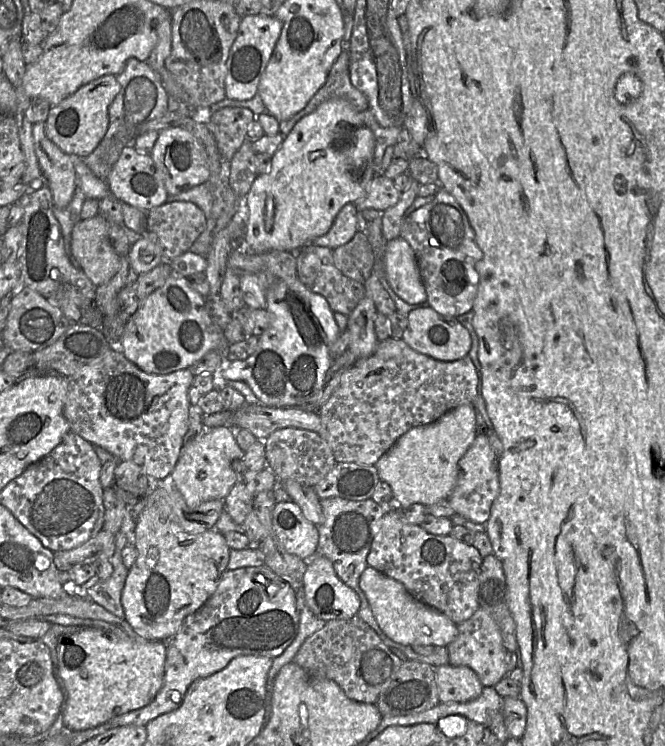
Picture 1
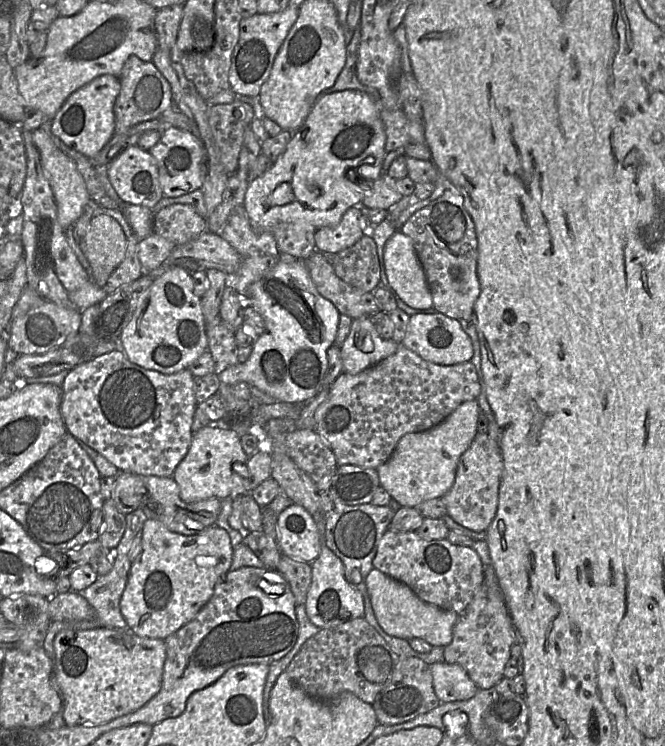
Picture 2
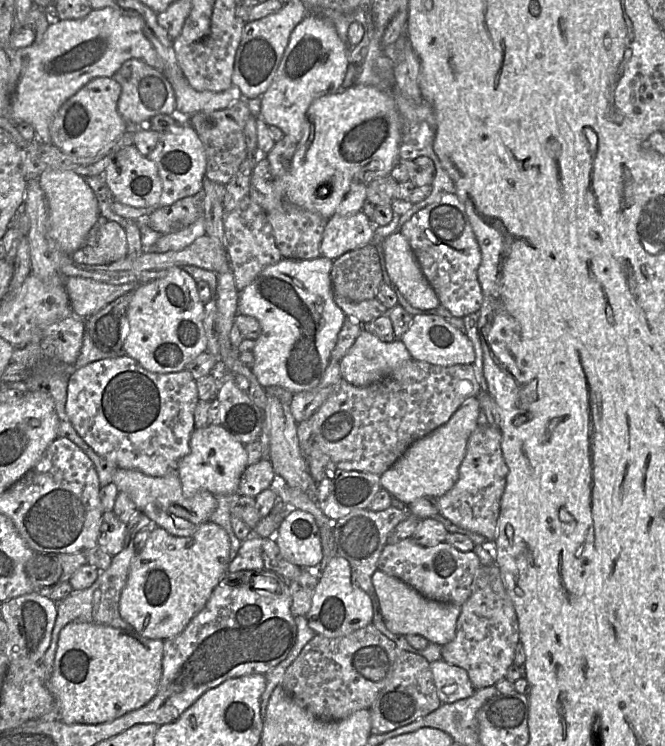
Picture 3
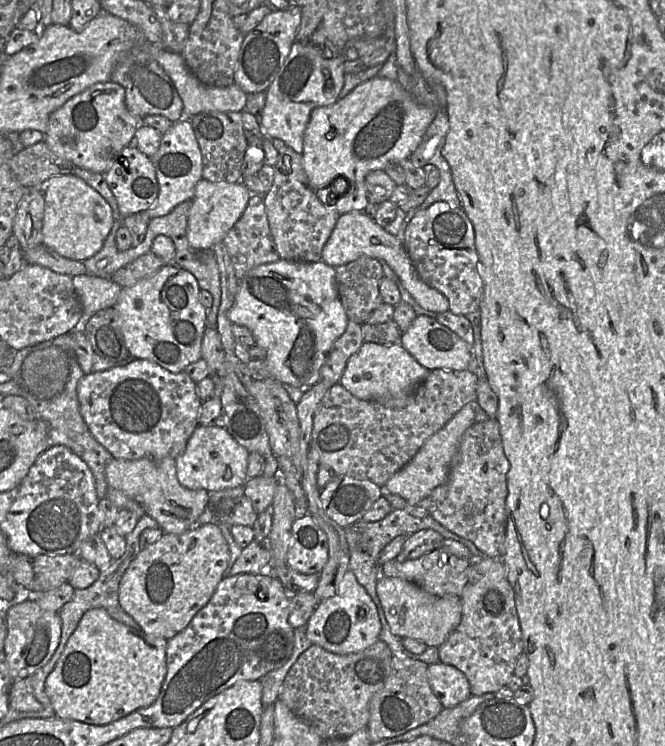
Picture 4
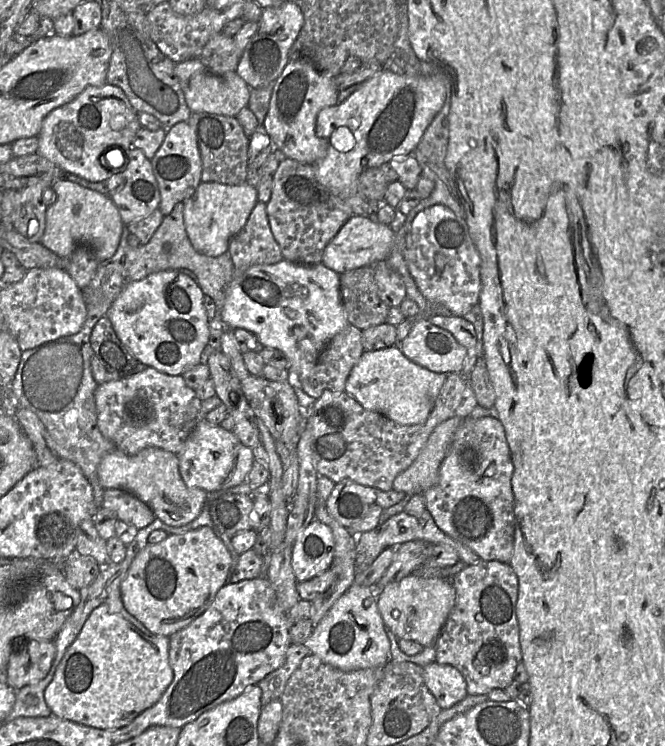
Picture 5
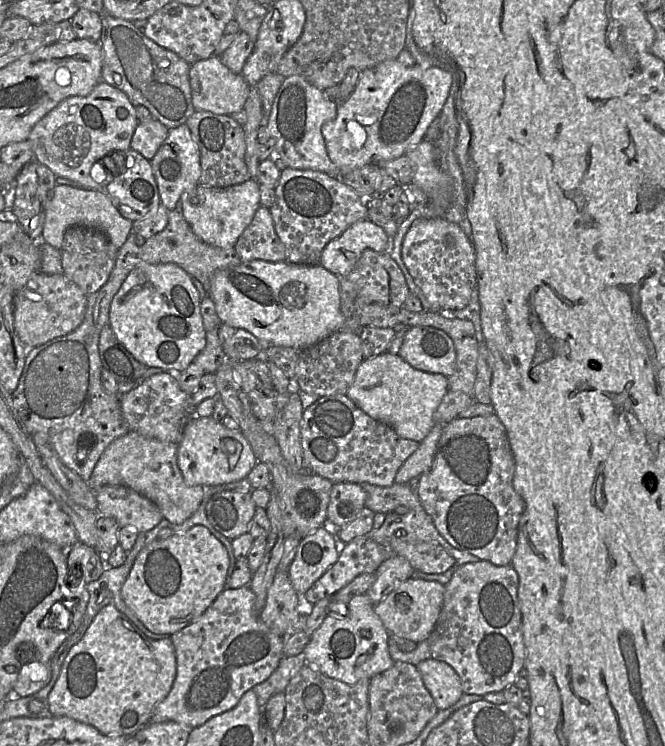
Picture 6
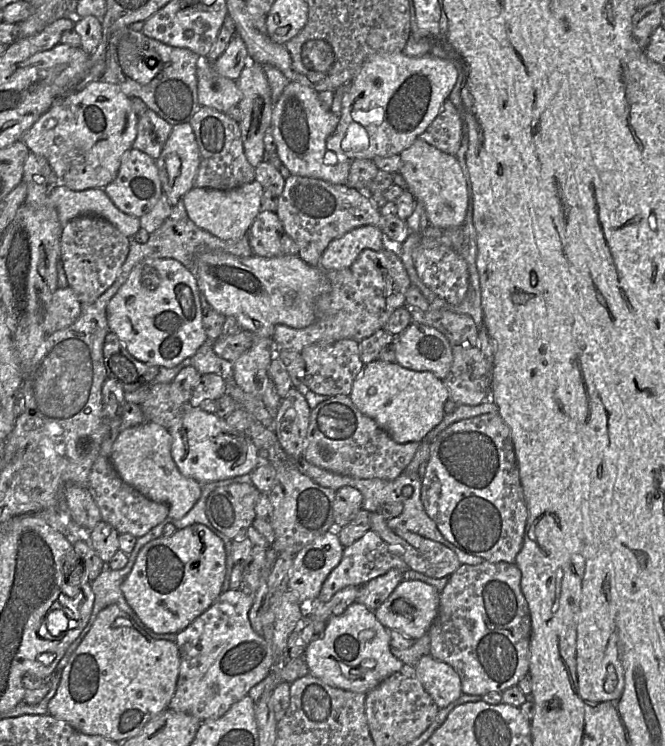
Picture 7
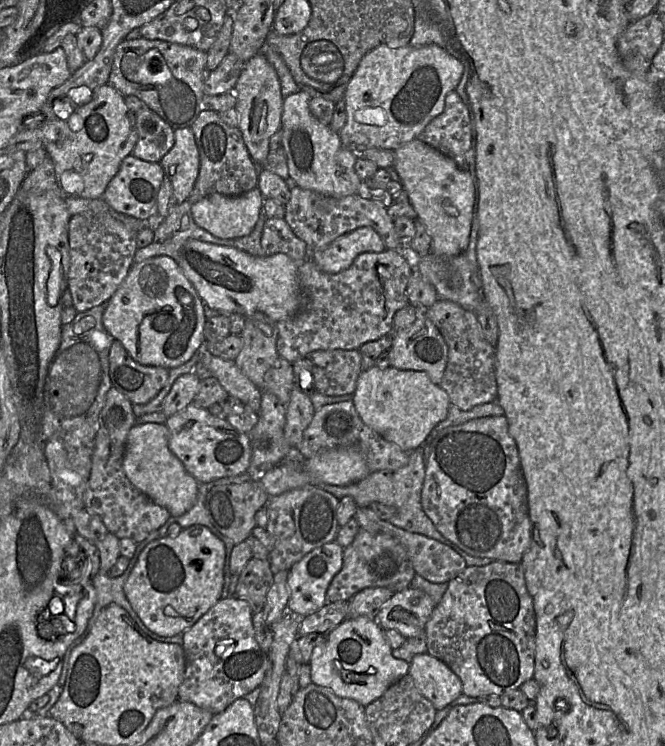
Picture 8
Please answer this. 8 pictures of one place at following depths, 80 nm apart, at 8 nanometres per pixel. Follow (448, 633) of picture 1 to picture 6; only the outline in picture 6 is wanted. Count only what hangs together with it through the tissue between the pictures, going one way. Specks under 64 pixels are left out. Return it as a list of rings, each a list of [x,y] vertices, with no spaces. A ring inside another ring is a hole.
[[[411,577],[403,581],[375,605],[374,611],[390,634],[410,639],[417,644],[430,638],[438,620],[445,586],[436,581]]]

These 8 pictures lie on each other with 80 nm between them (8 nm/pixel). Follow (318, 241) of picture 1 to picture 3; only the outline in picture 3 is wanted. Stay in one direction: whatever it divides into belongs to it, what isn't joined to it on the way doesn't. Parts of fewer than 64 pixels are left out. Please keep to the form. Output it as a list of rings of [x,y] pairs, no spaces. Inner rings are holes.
[[[361,211],[345,216],[333,216],[325,226],[320,254],[331,261],[343,254],[371,244],[375,225]]]

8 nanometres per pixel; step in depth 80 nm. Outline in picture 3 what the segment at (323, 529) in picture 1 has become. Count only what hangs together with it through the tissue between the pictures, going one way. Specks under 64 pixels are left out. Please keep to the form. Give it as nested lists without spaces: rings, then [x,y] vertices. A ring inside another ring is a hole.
[[[392,506],[383,511],[372,511],[369,509],[355,510],[336,521],[333,521],[331,523],[331,529],[335,544],[335,553],[349,563],[352,583],[358,585],[358,587],[360,587],[371,598],[373,606],[372,624],[380,633],[395,643],[397,654],[398,651],[413,653],[424,657],[429,663],[431,663],[442,660],[442,646],[429,643],[424,650],[417,650],[409,645],[405,636],[391,633],[386,628],[383,621],[379,602],[372,584],[372,575],[377,570],[378,560],[383,548],[387,544],[389,534],[397,524],[409,517],[409,515],[411,514],[407,510],[400,510]]]

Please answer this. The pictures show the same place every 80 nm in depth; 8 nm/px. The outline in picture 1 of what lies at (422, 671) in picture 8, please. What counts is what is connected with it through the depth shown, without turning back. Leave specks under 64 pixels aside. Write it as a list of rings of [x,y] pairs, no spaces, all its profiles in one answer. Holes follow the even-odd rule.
[[[467,666],[435,667],[435,680],[440,702],[466,703],[477,699],[483,685],[474,670]]]

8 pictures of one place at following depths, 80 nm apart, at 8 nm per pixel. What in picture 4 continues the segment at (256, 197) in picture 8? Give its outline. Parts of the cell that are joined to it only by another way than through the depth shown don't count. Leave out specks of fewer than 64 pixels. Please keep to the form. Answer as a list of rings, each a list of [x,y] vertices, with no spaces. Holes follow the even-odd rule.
[[[201,179],[191,199],[188,215],[187,239],[197,252],[212,252],[213,246],[223,242],[229,230],[245,211],[251,193],[244,183],[210,182]]]

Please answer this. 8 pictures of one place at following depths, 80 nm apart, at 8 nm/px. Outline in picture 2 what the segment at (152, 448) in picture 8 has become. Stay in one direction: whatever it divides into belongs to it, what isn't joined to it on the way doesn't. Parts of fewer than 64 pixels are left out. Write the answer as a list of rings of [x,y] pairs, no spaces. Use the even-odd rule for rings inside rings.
[[[142,476],[147,488],[141,508],[148,519],[155,519],[163,523],[170,531],[183,535],[197,534],[211,526],[221,511],[221,501],[217,498],[199,500],[186,503],[180,497],[180,489],[172,477]]]

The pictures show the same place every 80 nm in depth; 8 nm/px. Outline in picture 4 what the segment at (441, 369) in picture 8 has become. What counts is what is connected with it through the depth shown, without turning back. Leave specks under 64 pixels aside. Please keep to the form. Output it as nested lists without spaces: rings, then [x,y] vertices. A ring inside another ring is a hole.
[[[417,315],[398,341],[422,366],[429,370],[471,369],[471,347],[447,326],[427,315]]]

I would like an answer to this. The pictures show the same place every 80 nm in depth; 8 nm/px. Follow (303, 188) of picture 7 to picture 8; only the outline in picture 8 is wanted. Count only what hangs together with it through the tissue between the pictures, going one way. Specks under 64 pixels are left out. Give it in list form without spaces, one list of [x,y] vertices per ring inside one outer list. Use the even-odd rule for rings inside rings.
[[[294,183],[291,187],[290,200],[285,205],[284,220],[294,234],[306,243],[309,260],[310,255],[315,251],[330,244],[338,237],[362,227],[373,228],[388,249],[395,250],[404,256],[409,249],[407,241],[403,241],[396,233],[394,219],[388,215],[387,208],[380,205],[366,192],[336,198],[301,188]]]

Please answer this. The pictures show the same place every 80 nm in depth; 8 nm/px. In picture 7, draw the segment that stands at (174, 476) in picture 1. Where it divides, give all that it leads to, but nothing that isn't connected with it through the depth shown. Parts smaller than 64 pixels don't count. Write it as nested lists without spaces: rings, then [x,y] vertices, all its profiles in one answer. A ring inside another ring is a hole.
[[[187,406],[180,420],[169,430],[172,458],[179,471],[200,484],[250,474],[261,462],[248,435],[229,426],[225,419],[204,410]]]

